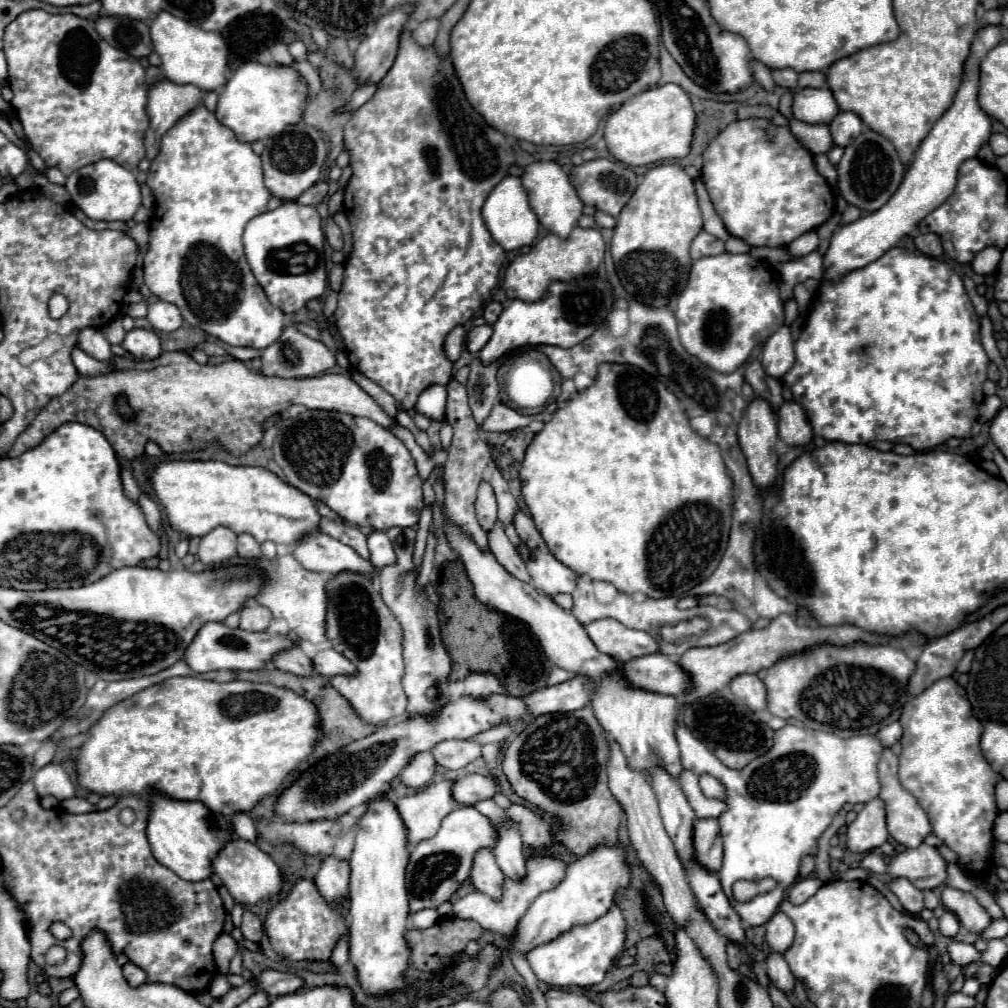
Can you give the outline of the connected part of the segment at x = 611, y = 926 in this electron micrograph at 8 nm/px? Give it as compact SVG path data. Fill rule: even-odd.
M613 905L609 913L603 915L601 919L585 927L575 927L573 931L561 935L549 945L529 951L525 959L529 961L537 979L549 987L593 987L603 981L607 969L623 953L625 949L623 945L625 945L625 919L621 915L621 909Z

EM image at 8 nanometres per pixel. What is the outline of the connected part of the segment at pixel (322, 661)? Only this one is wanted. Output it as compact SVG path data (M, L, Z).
M335 649L319 651L313 659L313 667L319 675L323 675L327 679L335 677L335 675L347 675L347 677L357 675L357 667L347 657L337 653Z

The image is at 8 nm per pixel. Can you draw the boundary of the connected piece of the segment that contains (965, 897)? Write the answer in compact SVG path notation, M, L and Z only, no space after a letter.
M945 887L943 895L941 895L941 901L943 901L945 909L953 911L957 915L959 923L975 935L981 935L993 921L991 915L973 897L973 893L965 893L965 891Z

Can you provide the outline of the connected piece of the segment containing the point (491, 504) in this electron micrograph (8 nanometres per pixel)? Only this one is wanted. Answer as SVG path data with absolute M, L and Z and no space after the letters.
M483 479L481 485L479 485L475 509L477 509L479 525L481 525L485 531L489 531L489 529L493 527L493 523L497 521L497 501L495 501L493 487L489 485L487 479Z

